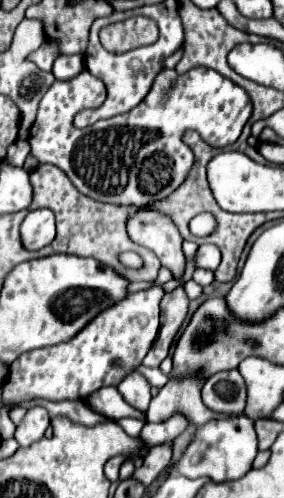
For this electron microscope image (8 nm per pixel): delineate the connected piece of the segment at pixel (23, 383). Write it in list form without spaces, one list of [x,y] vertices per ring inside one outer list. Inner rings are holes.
[[[162,266],[159,271],[154,286],[128,294],[124,300],[102,310],[76,334],[76,338],[52,348],[24,352],[20,360],[14,360],[4,384],[4,402],[12,404],[32,398],[82,400],[102,386],[118,386],[126,374],[142,364],[158,334],[158,304],[164,296],[162,284],[174,278],[166,267]],[[114,360],[120,360],[120,366],[114,366]]]

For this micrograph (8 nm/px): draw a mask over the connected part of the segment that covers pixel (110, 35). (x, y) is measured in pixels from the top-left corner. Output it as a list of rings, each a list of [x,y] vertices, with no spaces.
[[[132,16],[124,22],[110,24],[102,30],[102,44],[106,50],[122,54],[132,48],[140,48],[144,44],[152,44],[156,40],[156,24],[144,16]]]

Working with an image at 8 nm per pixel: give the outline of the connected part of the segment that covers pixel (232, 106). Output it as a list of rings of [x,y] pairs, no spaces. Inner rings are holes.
[[[198,66],[182,76],[174,68],[162,68],[146,98],[132,112],[82,130],[74,128],[74,116],[82,109],[101,106],[106,96],[104,83],[88,70],[66,82],[56,80],[38,104],[28,142],[40,162],[62,168],[82,194],[136,208],[146,208],[168,198],[186,180],[194,164],[194,154],[182,142],[184,130],[196,130],[212,148],[226,148],[238,140],[252,112],[246,90],[212,68]]]

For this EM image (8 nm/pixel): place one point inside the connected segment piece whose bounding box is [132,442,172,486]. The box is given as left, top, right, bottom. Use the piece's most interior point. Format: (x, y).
(158, 457)

